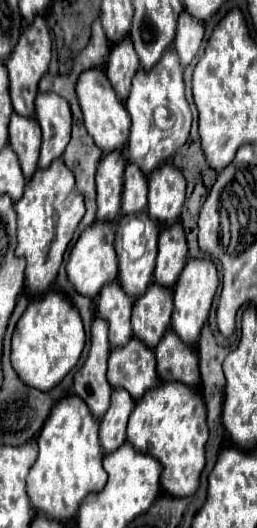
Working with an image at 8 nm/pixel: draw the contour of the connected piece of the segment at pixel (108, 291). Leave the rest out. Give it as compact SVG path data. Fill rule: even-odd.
M117 279L107 283L97 295L97 313L109 321L109 341L113 347L121 347L133 337L129 321L131 309L133 297L123 291Z

